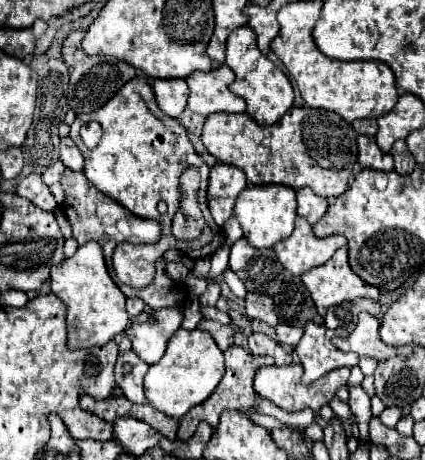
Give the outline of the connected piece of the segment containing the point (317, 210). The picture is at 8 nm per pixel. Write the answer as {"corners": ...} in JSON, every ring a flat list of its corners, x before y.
{"corners":[[299,189,297,191,297,213,305,217,311,225,315,225,327,211,327,199,315,195,311,189]]}

